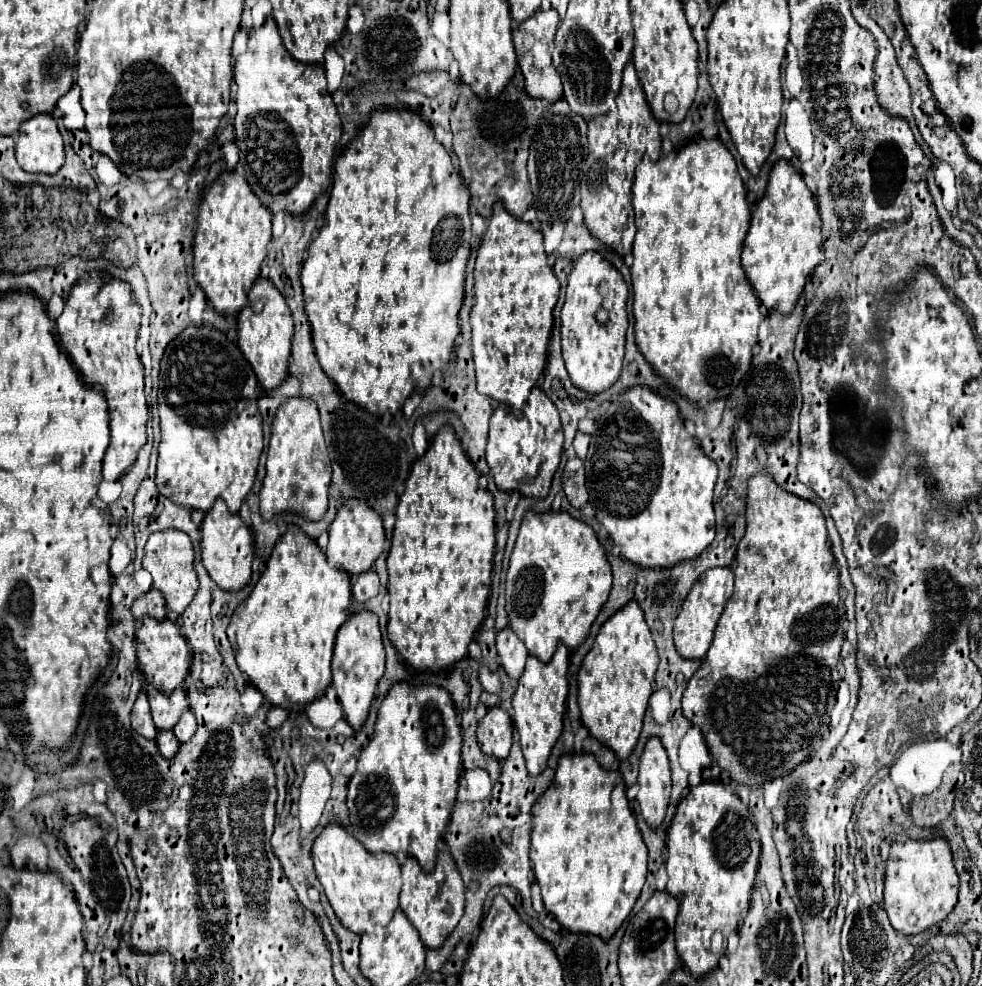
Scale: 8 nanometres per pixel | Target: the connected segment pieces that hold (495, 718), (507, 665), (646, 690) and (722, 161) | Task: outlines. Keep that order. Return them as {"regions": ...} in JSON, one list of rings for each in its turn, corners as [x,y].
{"regions":[[[[492,707],[478,723],[480,749],[496,759],[504,759],[512,747],[512,721],[506,709]]],[[[504,627],[496,633],[496,649],[498,649],[498,661],[508,677],[518,679],[524,671],[524,663],[528,657],[528,651],[524,643],[512,633],[510,627]]],[[[630,601],[600,627],[592,649],[580,665],[578,705],[582,723],[590,735],[610,747],[618,759],[626,759],[638,741],[642,717],[652,695],[656,663],[656,645],[644,621],[644,611],[636,601]]],[[[700,135],[654,163],[642,159],[636,167],[632,193],[638,227],[632,247],[634,263],[630,269],[636,345],[656,373],[694,405],[726,399],[750,367],[752,347],[758,341],[758,325],[762,321],[760,299],[740,265],[750,213],[738,167],[720,139],[704,139]]]]}

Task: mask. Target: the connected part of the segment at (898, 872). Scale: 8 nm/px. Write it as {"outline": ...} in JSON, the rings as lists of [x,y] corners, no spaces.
{"outline":[[[944,839],[906,841],[892,845],[886,865],[884,911],[892,927],[904,935],[918,935],[938,925],[958,903],[958,873],[954,869],[950,845]]]}

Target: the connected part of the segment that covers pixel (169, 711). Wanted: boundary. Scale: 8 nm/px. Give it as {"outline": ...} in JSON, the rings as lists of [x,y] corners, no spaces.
{"outline":[[[148,687],[148,699],[150,699],[154,725],[158,731],[172,731],[180,715],[188,709],[188,697],[184,687],[178,687],[170,697],[156,691],[154,687]]]}

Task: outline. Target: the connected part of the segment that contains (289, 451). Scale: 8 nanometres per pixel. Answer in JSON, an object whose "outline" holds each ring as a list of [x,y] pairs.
{"outline":[[[304,395],[286,399],[272,419],[266,477],[260,489],[260,509],[264,515],[272,515],[272,511],[296,511],[310,519],[322,519],[328,507],[330,473],[330,457],[316,403]]]}

